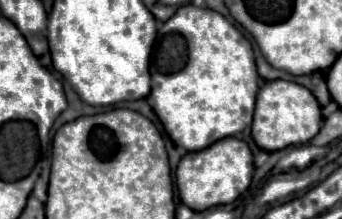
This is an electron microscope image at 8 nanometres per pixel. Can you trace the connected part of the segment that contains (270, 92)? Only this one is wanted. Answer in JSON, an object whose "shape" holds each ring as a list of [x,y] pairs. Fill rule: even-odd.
{"shape":[[[268,81],[256,99],[252,137],[264,151],[278,151],[288,145],[308,143],[322,125],[322,113],[316,97],[302,85],[292,81]]]}

